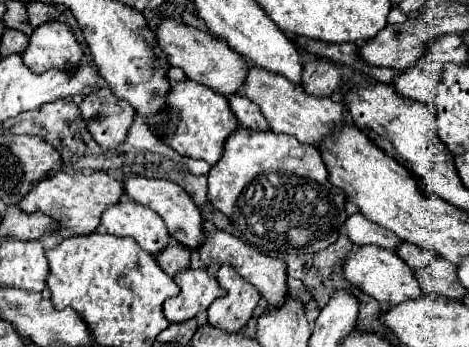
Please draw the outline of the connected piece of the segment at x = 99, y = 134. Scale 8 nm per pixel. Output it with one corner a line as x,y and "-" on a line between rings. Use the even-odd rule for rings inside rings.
101,88
85,96
79,104
81,116
103,150
115,150
127,138
135,110
127,100
113,96
109,88

